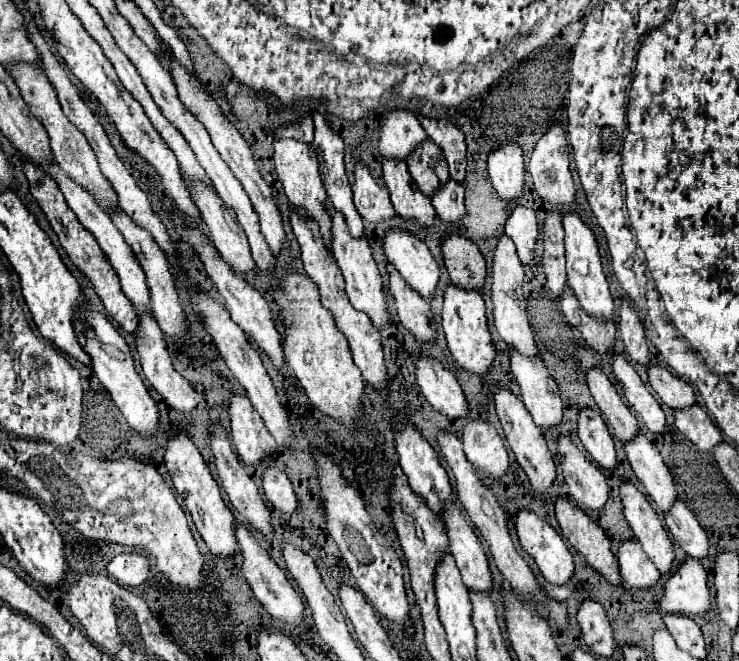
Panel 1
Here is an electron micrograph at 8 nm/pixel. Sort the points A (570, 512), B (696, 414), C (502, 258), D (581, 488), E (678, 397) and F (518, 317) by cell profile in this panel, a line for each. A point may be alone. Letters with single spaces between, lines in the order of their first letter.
A
B
C F
D
E

